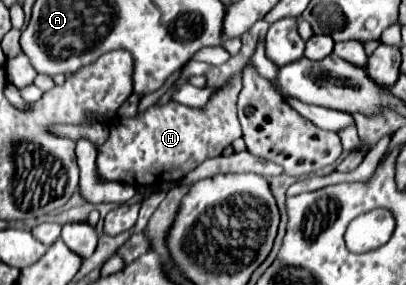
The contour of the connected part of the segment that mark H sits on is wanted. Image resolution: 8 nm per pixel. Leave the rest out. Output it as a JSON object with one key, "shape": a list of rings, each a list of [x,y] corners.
{"shape":[[[234,74],[214,90],[202,110],[178,102],[168,102],[150,106],[134,118],[112,120],[108,140],[98,148],[98,176],[108,182],[126,182],[140,188],[156,186],[158,182],[180,182],[198,164],[220,156],[226,146],[242,136],[236,116],[236,100],[240,90],[242,74]]]}

